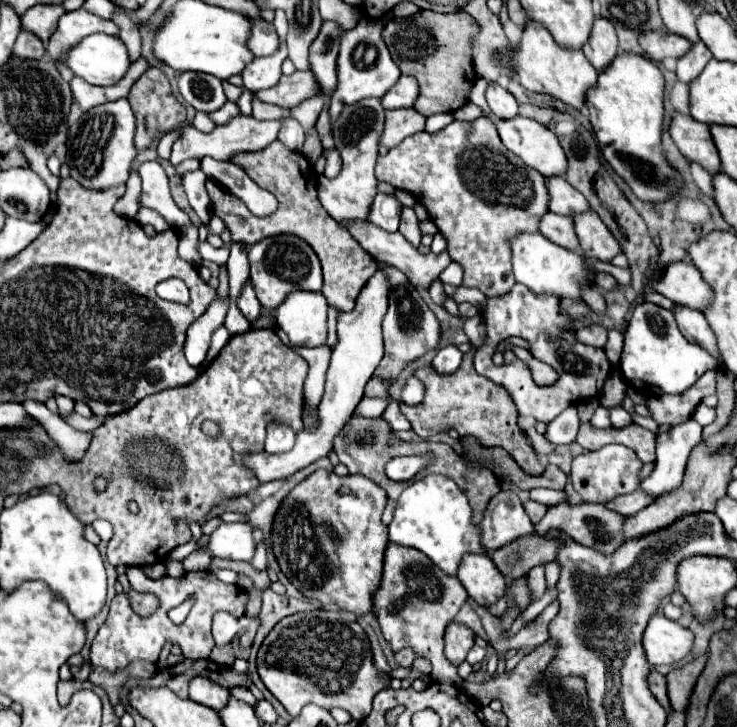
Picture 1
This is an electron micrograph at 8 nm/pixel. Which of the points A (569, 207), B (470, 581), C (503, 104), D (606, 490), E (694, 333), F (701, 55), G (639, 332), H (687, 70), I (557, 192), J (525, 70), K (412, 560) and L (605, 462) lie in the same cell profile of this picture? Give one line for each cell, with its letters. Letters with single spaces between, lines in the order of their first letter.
A I
B
C
D L
E
F H
G
J
K

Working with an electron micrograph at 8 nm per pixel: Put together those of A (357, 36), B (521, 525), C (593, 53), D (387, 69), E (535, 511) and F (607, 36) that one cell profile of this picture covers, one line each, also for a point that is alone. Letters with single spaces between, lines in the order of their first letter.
A D
B
C F
E

